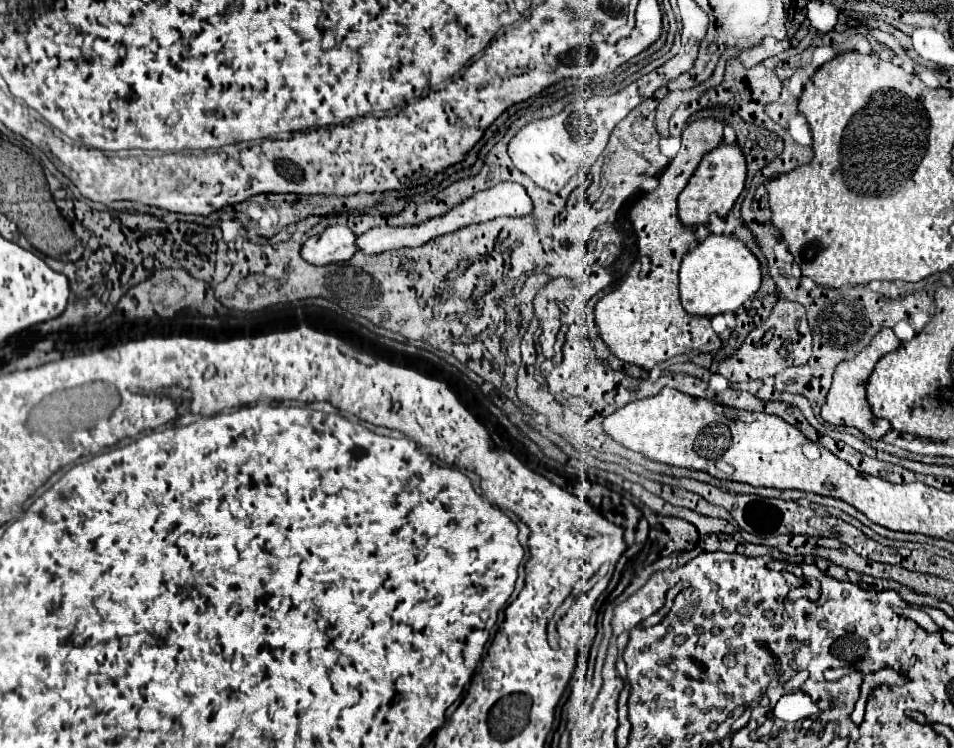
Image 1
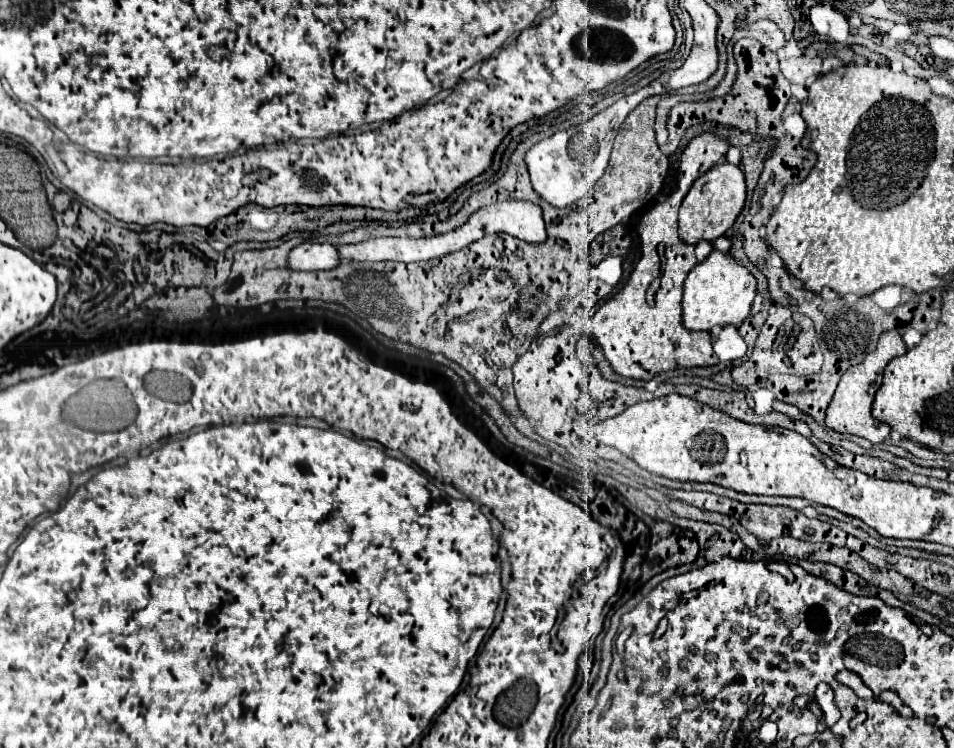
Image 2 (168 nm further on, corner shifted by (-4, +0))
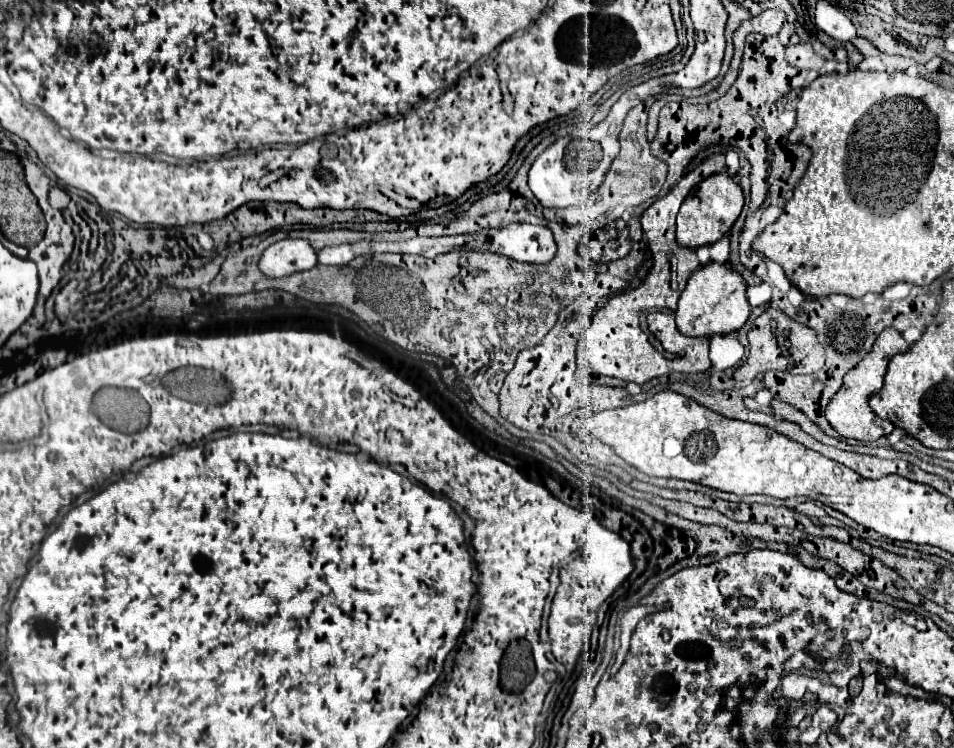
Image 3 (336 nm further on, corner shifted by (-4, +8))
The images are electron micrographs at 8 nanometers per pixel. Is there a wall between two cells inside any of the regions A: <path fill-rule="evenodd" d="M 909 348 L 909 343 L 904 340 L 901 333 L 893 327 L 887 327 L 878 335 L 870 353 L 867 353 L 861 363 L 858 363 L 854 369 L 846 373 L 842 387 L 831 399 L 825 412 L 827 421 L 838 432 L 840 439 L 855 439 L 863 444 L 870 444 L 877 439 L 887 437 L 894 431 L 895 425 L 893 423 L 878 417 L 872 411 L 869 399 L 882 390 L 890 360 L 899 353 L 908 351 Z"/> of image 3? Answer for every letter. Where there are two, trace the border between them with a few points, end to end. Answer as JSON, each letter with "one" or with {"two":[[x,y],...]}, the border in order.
{"A":"one"}

